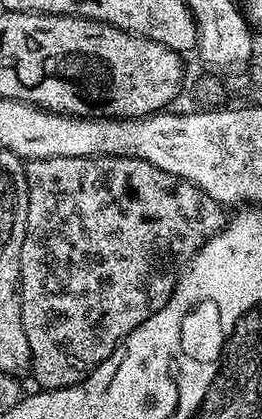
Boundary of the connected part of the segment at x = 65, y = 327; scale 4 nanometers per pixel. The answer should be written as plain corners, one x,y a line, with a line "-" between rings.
44,158
25,162
25,175
29,199
27,200
27,224
21,249
21,311
23,312
23,332
29,345
29,362
33,366
33,378
42,390
62,390
68,386
79,384
89,377
103,360
115,352
120,342
125,341
132,330
139,328
143,320
155,316
163,304
173,295
177,281
189,261
195,257
208,238
219,233
227,221
226,207
216,202
207,192
195,188
187,180
179,176
171,176
171,172
163,172
163,168
155,168
155,164
147,164
147,160
138,158

